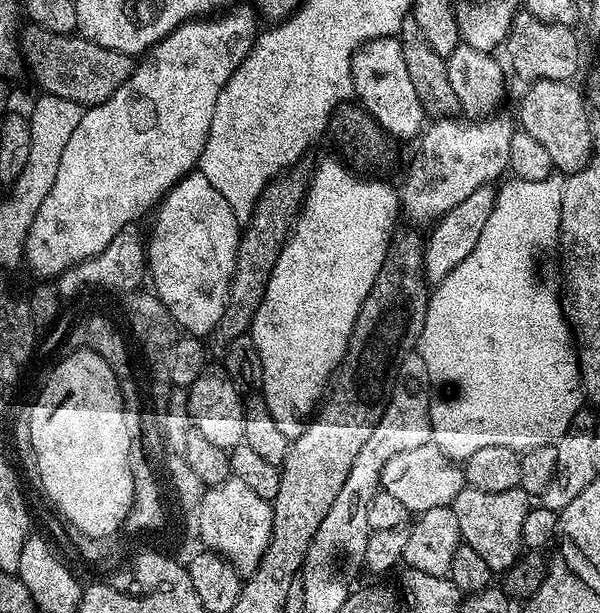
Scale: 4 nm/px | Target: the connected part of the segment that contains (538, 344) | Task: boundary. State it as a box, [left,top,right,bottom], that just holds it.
[418,175,582,463]

